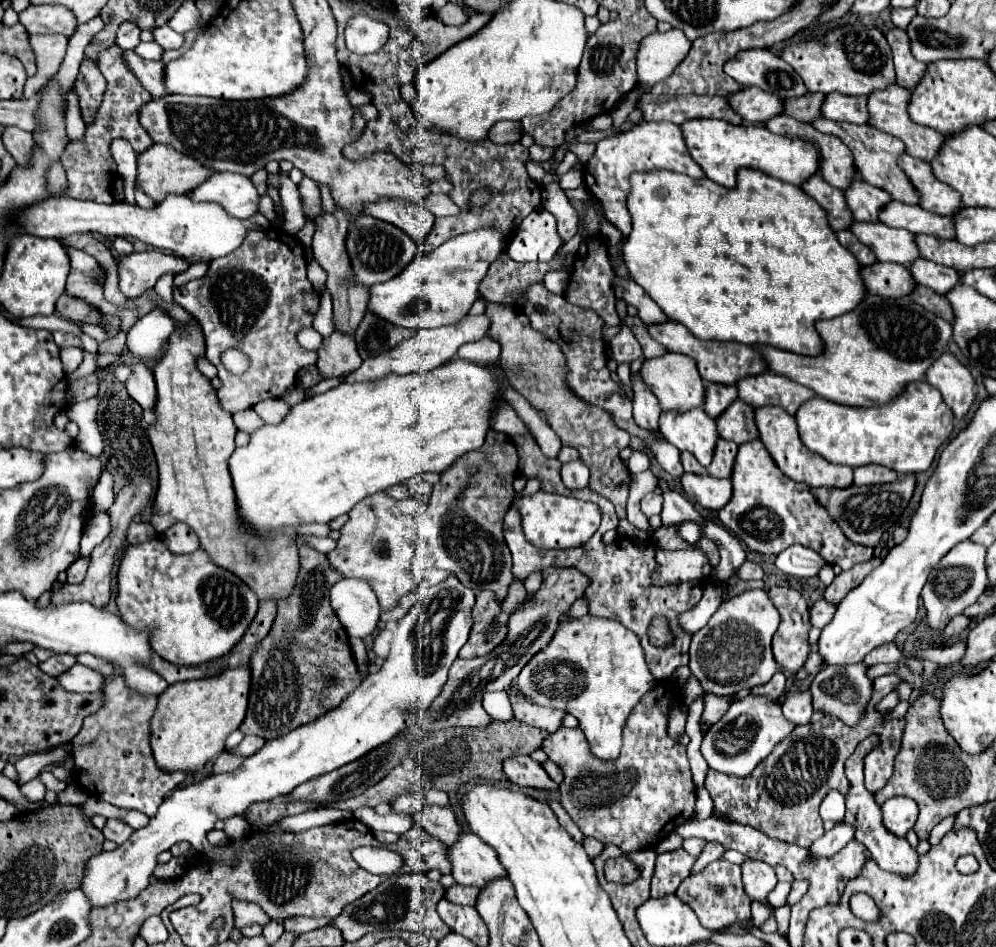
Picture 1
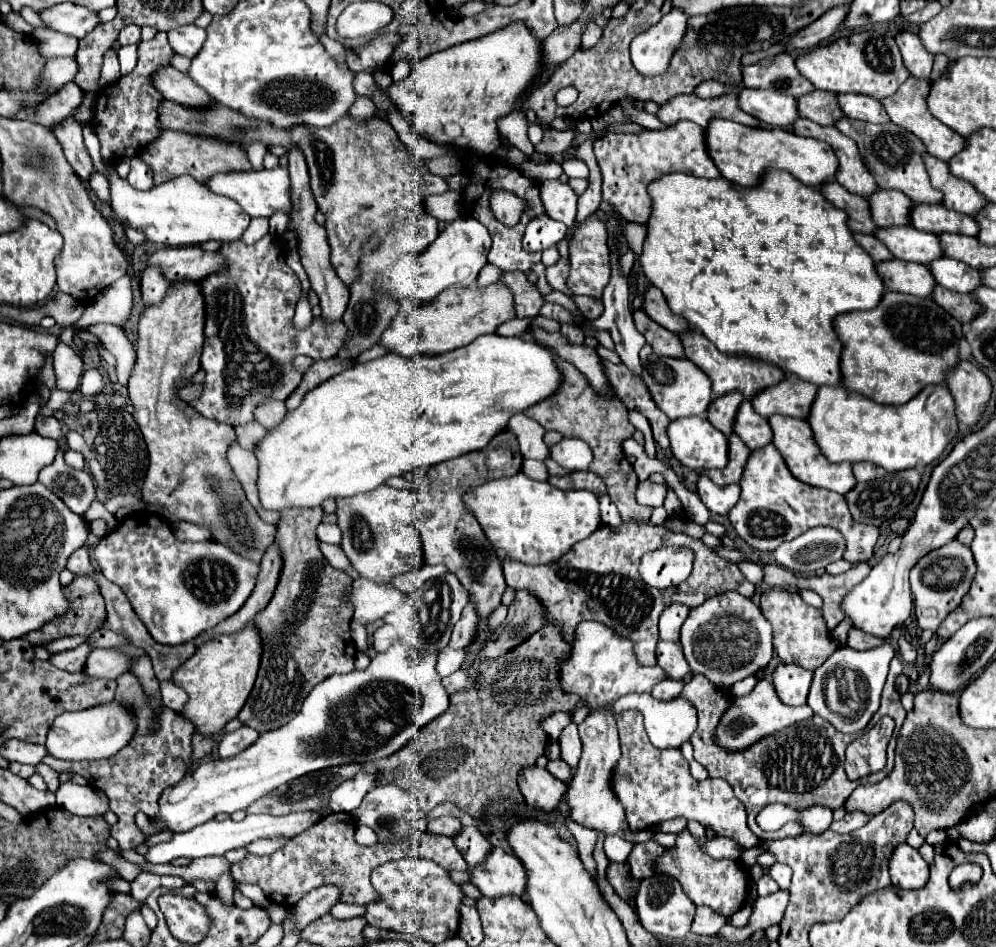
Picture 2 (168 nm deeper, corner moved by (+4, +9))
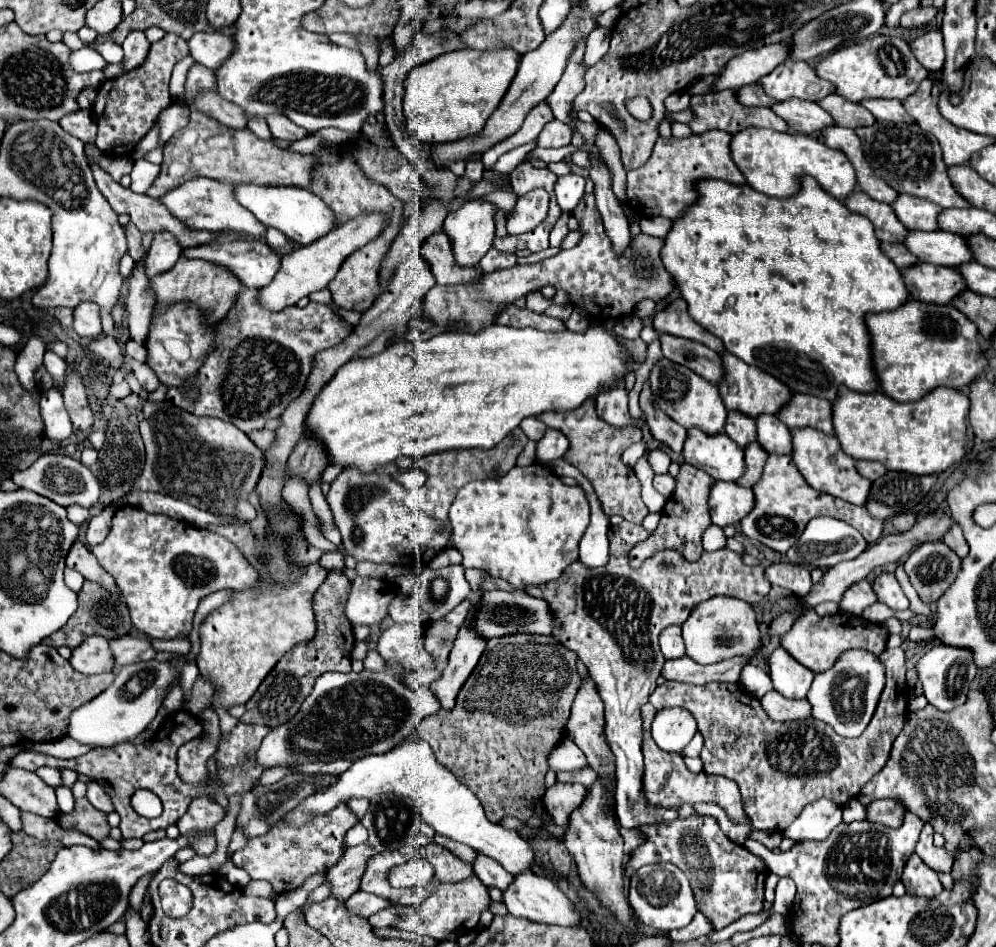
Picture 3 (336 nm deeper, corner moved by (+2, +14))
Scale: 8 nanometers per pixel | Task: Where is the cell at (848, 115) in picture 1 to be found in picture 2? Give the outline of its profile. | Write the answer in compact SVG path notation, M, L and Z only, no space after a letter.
M838 95L840 109L850 119L862 119L868 123L888 123L888 113L882 103L876 99L868 99L866 95Z

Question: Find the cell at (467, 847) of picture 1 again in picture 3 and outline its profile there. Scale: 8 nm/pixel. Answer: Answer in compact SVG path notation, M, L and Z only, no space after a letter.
M524 870L514 876L512 884L502 892L504 904L510 914L532 920L532 922L542 922L542 924L560 924L560 926L578 926L580 916L574 910L572 902L560 892L560 888L546 876L534 874L530 870Z

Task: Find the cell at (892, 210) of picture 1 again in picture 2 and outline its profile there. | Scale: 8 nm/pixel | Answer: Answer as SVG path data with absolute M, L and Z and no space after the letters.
M918 205L912 211L912 225L920 231L928 233L962 233L962 235L978 235L980 227L974 217L950 211L942 205Z

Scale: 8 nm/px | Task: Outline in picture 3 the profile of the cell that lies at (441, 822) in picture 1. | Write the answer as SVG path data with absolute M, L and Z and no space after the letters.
M478 854L474 858L474 874L488 886L498 886L500 890L504 890L512 878L508 878L508 872L502 868L500 862L494 862L492 858L488 858L486 854Z

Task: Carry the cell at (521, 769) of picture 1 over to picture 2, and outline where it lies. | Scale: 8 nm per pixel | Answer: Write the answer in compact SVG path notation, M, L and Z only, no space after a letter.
M526 767L520 773L518 785L522 795L526 797L526 803L544 813L552 813L558 807L562 795L568 791L566 783L540 767Z

